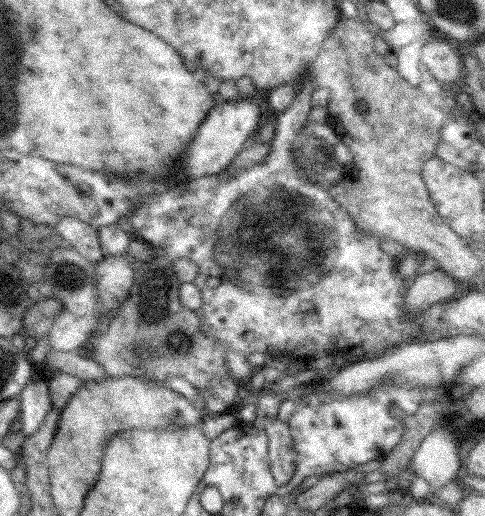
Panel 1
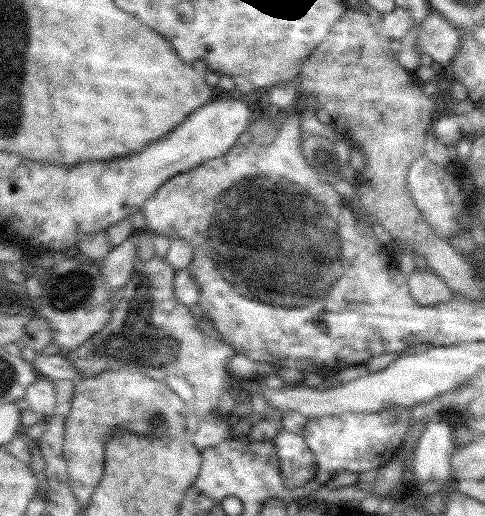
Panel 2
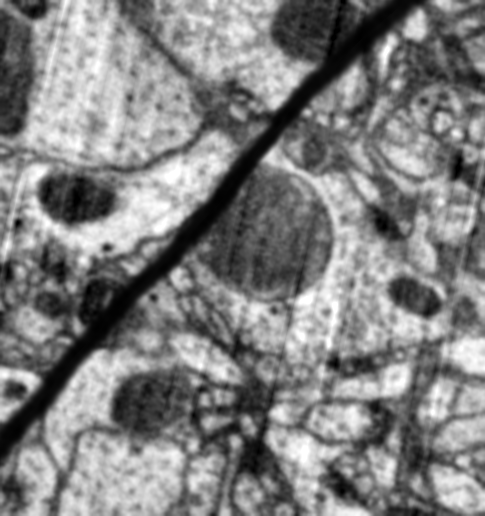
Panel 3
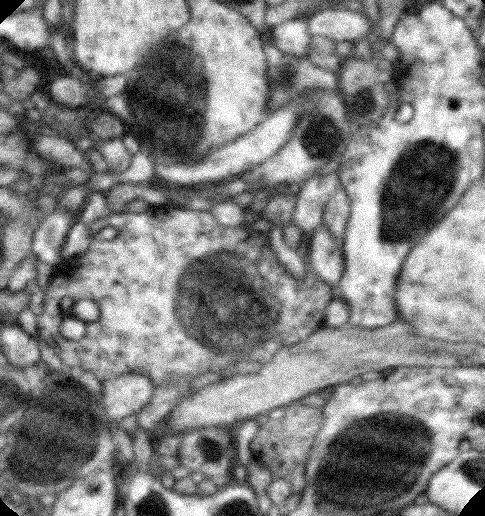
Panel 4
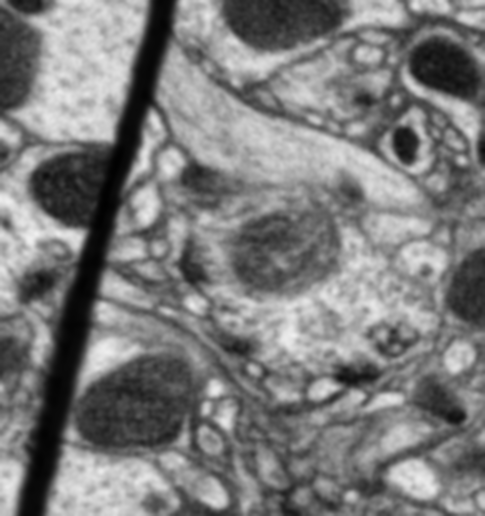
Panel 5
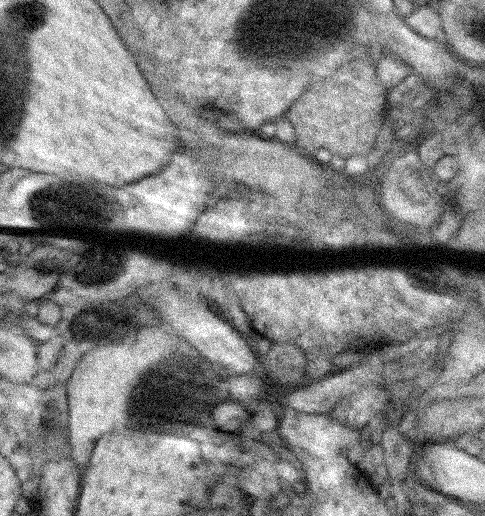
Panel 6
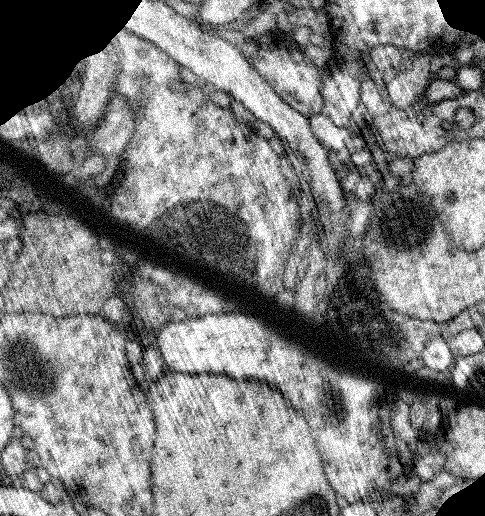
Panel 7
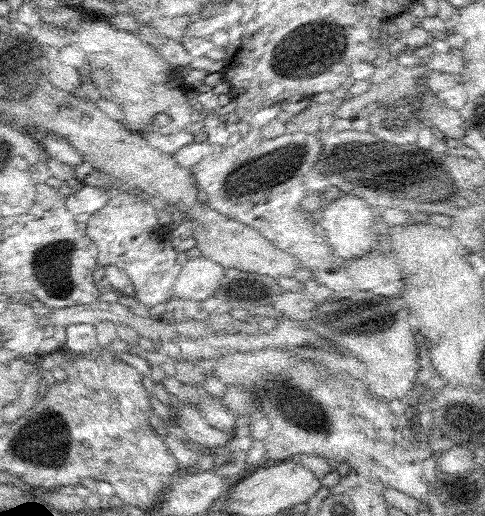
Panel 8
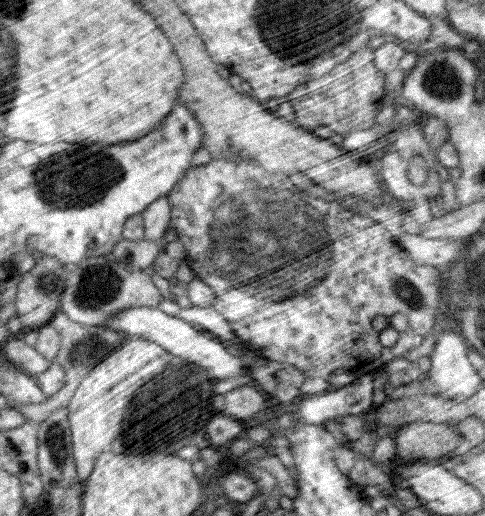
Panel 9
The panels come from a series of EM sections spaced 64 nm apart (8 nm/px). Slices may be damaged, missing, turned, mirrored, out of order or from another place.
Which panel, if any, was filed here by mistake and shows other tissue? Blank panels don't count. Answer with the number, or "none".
8

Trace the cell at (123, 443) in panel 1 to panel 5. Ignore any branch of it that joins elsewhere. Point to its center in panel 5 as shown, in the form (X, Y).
(88, 504)

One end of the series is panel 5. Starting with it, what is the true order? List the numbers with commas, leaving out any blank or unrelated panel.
5, 4, 9, 6, 3, 7, 2, 1

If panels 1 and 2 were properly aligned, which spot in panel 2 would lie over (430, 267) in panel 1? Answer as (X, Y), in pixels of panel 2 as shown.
(423, 274)

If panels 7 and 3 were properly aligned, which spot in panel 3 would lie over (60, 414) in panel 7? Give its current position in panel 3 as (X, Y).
(263, 17)

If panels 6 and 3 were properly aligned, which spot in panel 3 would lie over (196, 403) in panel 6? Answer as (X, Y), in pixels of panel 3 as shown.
(182, 411)

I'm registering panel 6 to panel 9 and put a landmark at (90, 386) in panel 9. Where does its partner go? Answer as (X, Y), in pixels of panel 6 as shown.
(92, 360)

